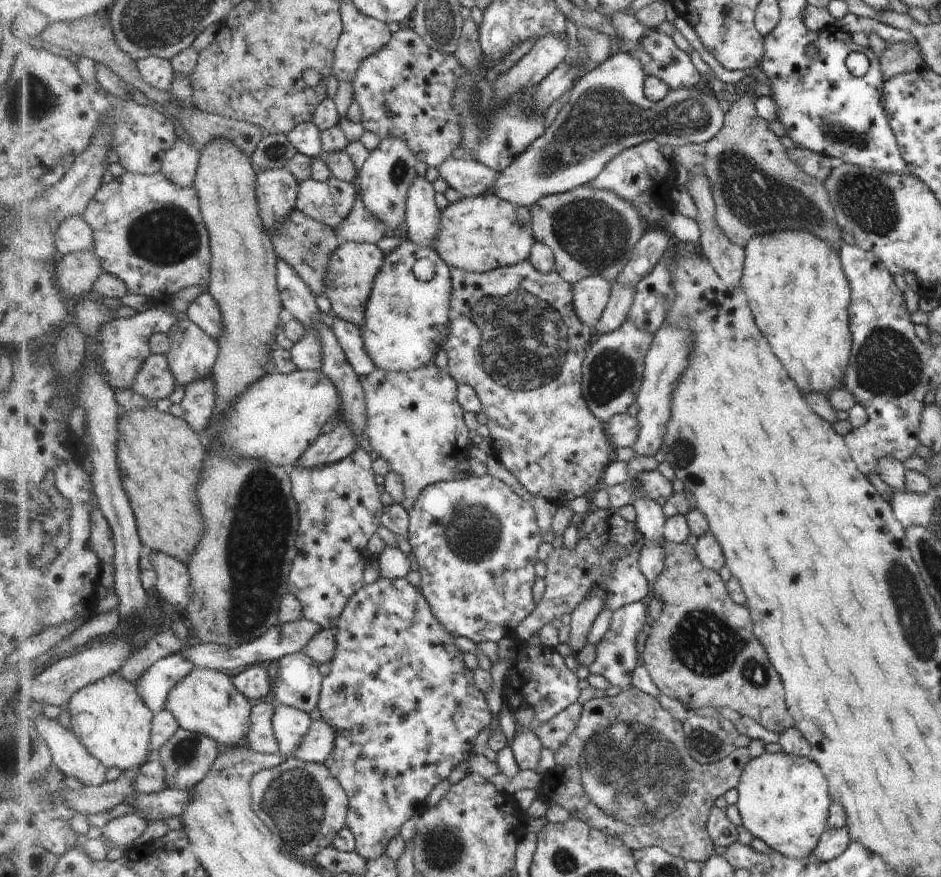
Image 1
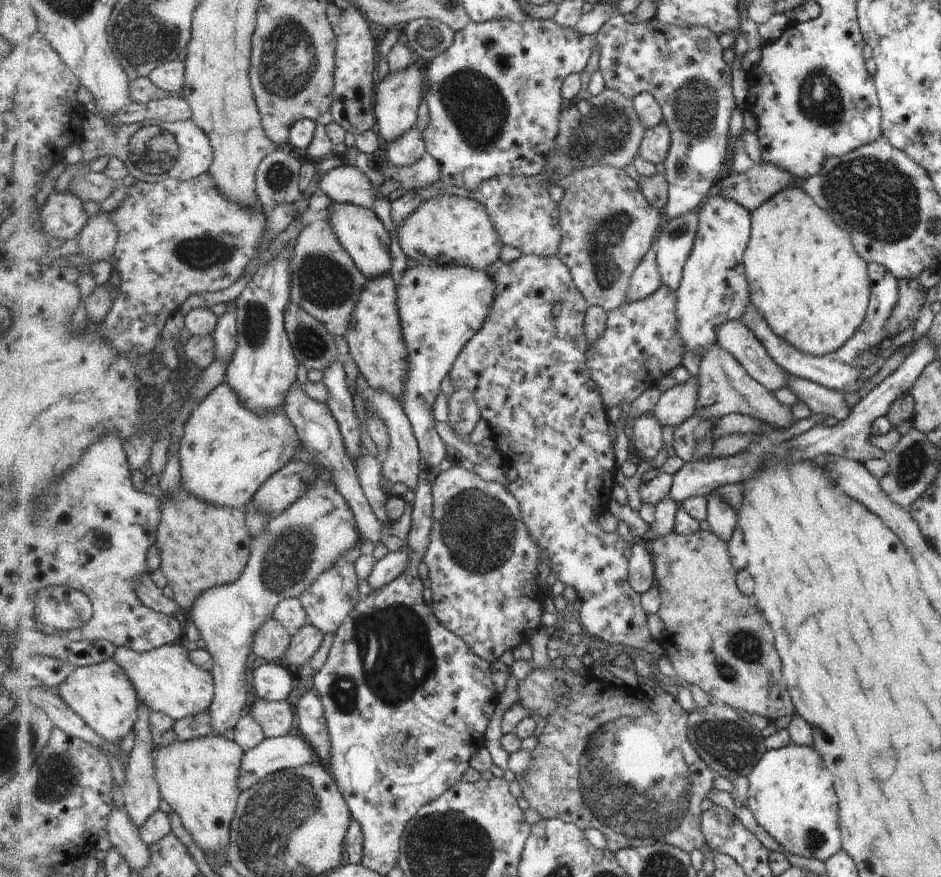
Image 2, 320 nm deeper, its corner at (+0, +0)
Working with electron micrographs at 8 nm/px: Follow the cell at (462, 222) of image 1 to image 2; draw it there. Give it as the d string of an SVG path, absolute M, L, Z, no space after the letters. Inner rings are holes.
M445 191L442 197L433 197L421 203L421 206L396 228L400 248L407 256L409 263L413 265L437 263L445 266L454 265L489 270L489 266L493 266L499 260L499 254L501 254L504 244L483 203L457 195L447 195Z

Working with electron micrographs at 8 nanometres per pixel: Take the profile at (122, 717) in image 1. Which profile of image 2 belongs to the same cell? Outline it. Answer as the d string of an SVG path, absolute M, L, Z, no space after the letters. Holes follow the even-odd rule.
M113 659L77 667L56 691L93 731L110 743L121 742L136 726L141 702L125 669Z

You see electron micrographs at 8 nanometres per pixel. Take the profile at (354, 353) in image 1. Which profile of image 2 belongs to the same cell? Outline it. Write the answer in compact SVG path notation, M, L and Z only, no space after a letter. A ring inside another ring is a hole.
M367 386L363 391L363 396L372 402L372 407L383 417L390 430L391 446L382 458L382 471L385 476L385 484L402 482L409 488L409 494L412 495L420 481L421 453L411 421L401 402L385 391L378 391L375 388Z

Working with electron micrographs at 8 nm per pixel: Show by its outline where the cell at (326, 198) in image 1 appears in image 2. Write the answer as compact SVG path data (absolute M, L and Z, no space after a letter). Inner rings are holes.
M337 203L332 214L327 220L332 224L341 244L353 257L357 266L366 274L367 279L376 279L383 275L389 275L393 268L393 256L391 256L391 236L385 230L377 214L371 209L352 205L351 203Z

